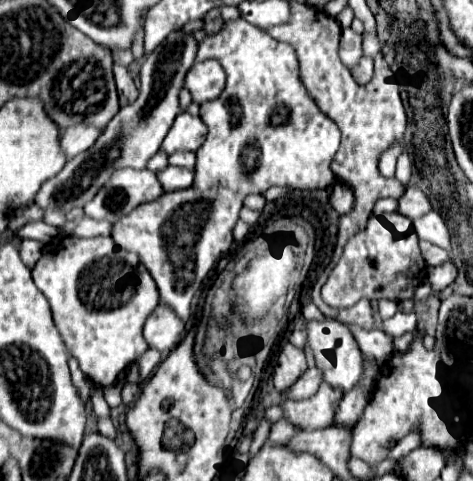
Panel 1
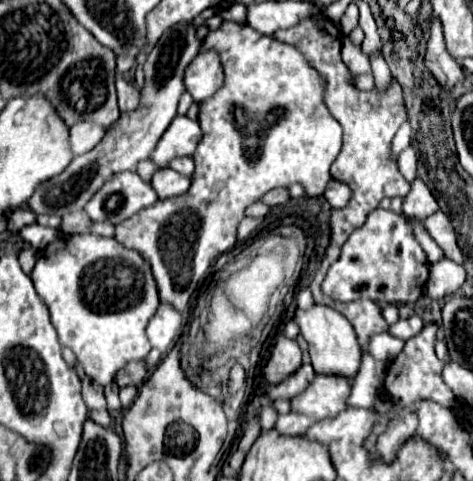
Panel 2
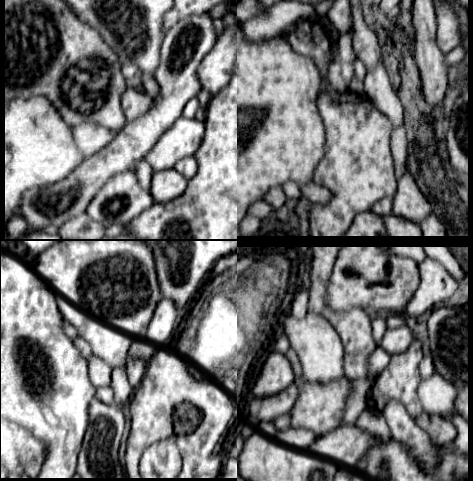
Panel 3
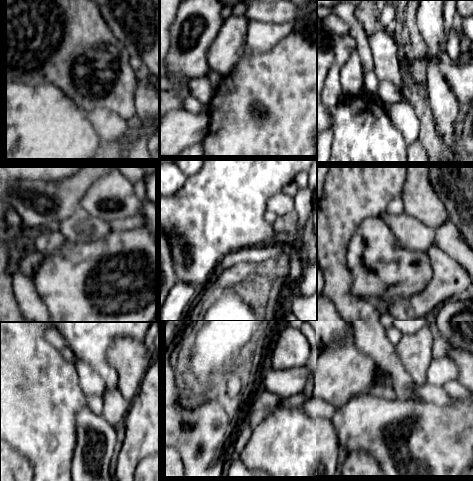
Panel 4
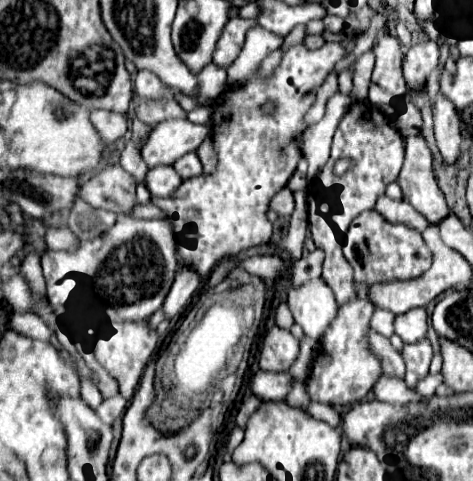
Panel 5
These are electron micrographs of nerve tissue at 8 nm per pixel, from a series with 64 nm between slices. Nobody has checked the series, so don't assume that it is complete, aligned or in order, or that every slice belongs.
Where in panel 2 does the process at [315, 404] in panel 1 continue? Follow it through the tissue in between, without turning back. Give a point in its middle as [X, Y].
[327, 398]

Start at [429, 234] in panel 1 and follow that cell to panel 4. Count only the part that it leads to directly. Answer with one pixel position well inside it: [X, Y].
[449, 239]

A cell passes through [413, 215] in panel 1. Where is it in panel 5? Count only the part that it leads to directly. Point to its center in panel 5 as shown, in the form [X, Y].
[419, 188]

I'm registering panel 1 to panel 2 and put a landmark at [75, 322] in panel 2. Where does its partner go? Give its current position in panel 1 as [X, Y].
[76, 320]

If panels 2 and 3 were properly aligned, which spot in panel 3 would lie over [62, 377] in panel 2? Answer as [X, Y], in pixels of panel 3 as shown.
[70, 364]

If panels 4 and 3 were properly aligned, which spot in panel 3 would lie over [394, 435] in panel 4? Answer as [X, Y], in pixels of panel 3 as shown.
[381, 462]

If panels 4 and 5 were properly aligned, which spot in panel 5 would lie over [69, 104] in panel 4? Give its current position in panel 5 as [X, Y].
[63, 107]

